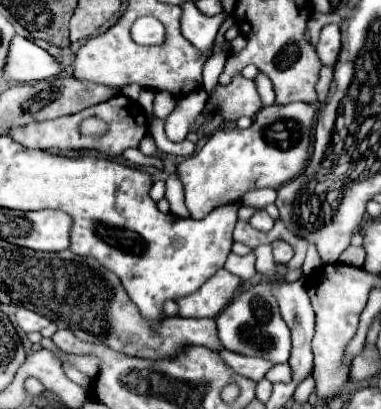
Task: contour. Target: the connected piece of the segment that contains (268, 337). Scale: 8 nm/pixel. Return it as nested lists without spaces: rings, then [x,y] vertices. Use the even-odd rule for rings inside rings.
[[[268,282],[256,284],[256,286],[252,286],[244,292],[240,292],[220,312],[216,322],[218,322],[218,336],[224,344],[224,348],[228,348],[232,352],[238,352],[238,354],[270,358],[274,364],[288,362],[288,358],[290,358],[290,330],[280,316],[278,302],[270,294]]]

